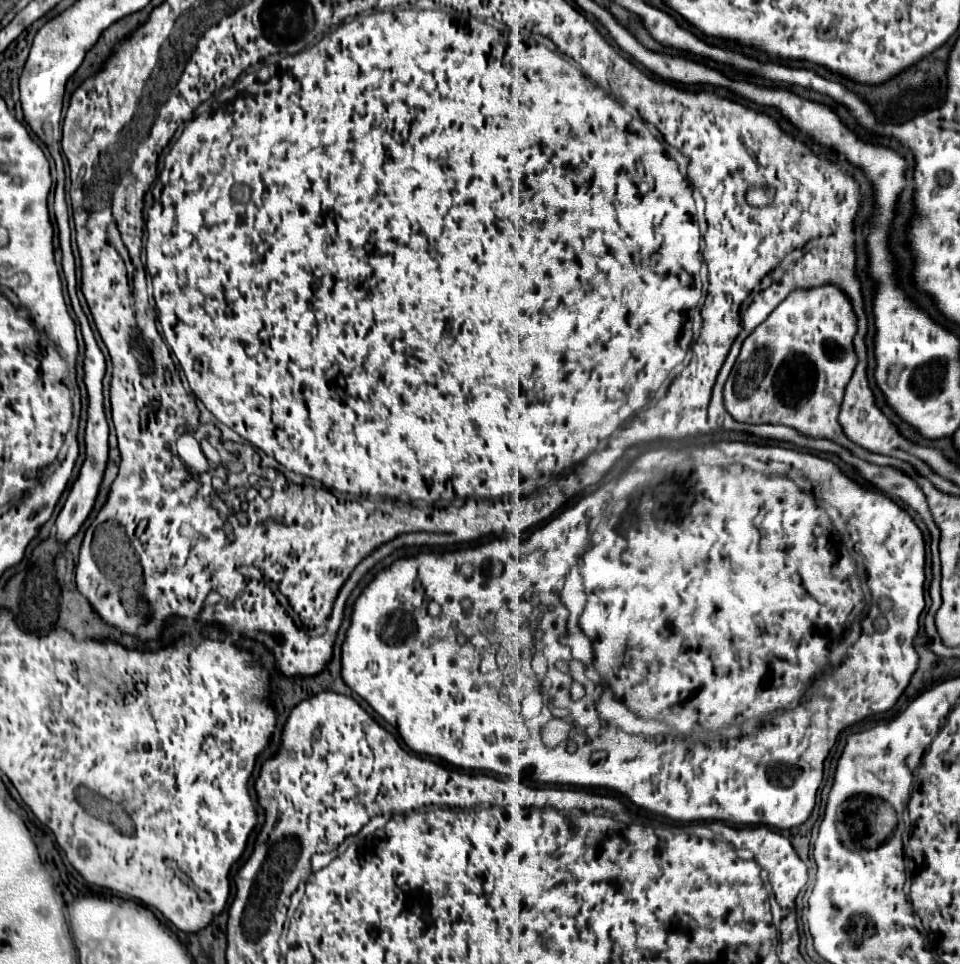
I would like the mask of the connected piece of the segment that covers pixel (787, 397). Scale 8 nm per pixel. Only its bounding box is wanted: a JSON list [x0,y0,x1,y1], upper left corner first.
[724,286,904,468]

